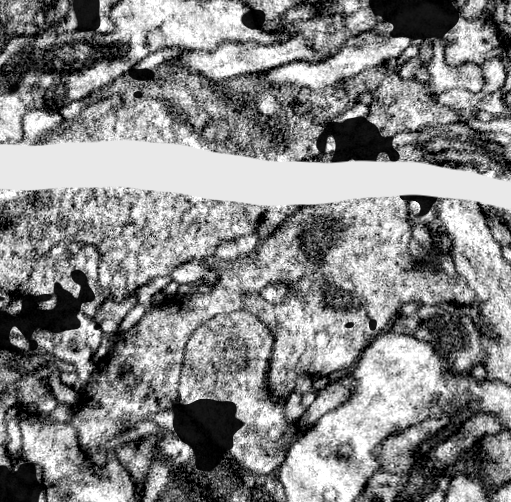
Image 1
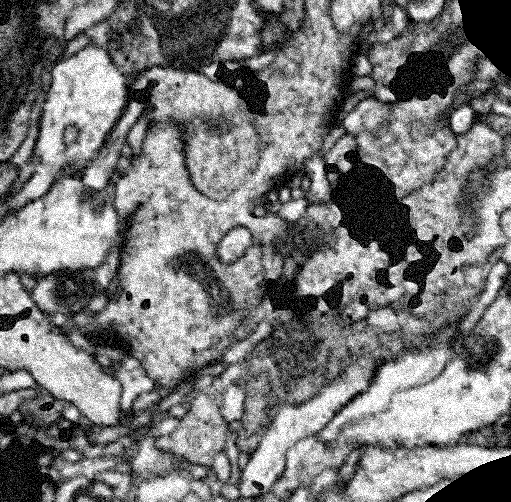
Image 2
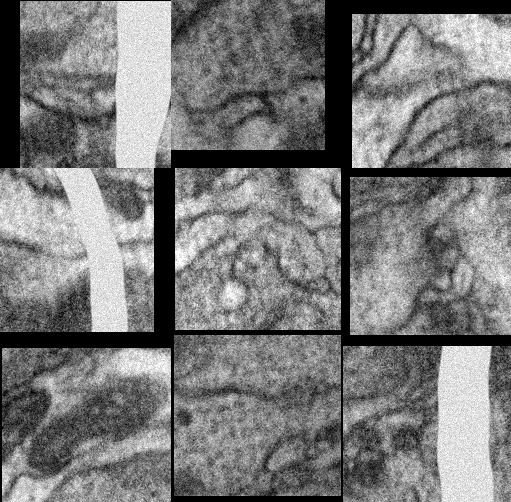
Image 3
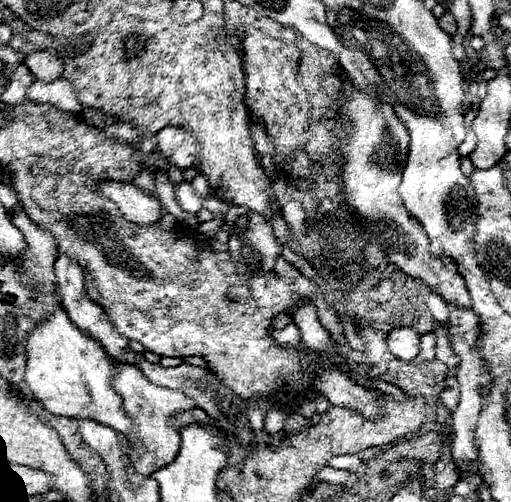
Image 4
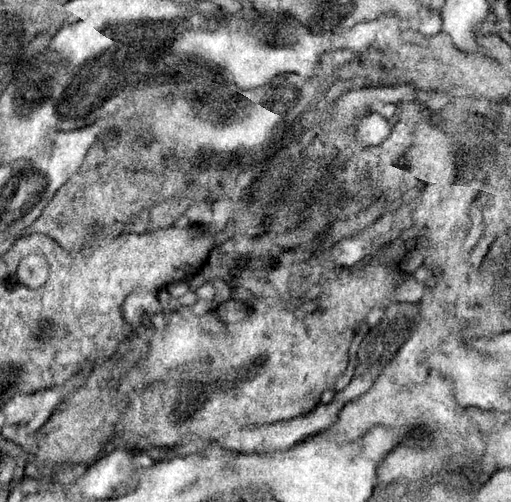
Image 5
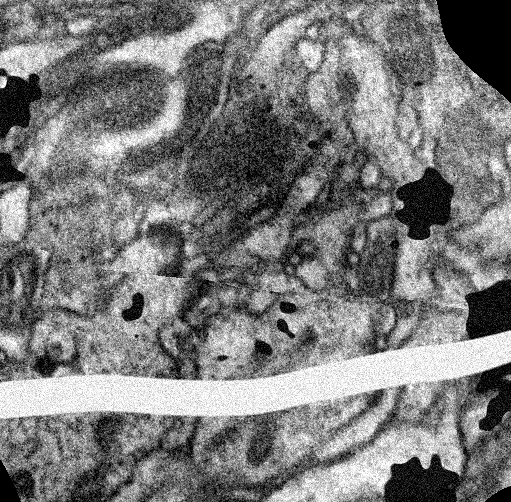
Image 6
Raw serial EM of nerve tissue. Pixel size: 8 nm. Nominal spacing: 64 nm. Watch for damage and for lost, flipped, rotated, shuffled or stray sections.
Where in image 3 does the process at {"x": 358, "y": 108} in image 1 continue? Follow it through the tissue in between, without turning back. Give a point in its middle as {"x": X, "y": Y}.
{"x": 232, "y": 296}

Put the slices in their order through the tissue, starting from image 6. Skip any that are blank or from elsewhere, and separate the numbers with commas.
6, 5, 4, 3, 2, 1

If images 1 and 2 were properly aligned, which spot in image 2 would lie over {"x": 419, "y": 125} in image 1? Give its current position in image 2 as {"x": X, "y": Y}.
{"x": 176, "y": 424}

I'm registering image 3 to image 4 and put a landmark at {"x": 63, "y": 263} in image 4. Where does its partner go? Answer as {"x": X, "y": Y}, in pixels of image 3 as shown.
{"x": 46, "y": 98}

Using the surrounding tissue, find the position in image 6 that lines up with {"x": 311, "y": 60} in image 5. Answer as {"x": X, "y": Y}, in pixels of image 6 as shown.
{"x": 220, "y": 21}

